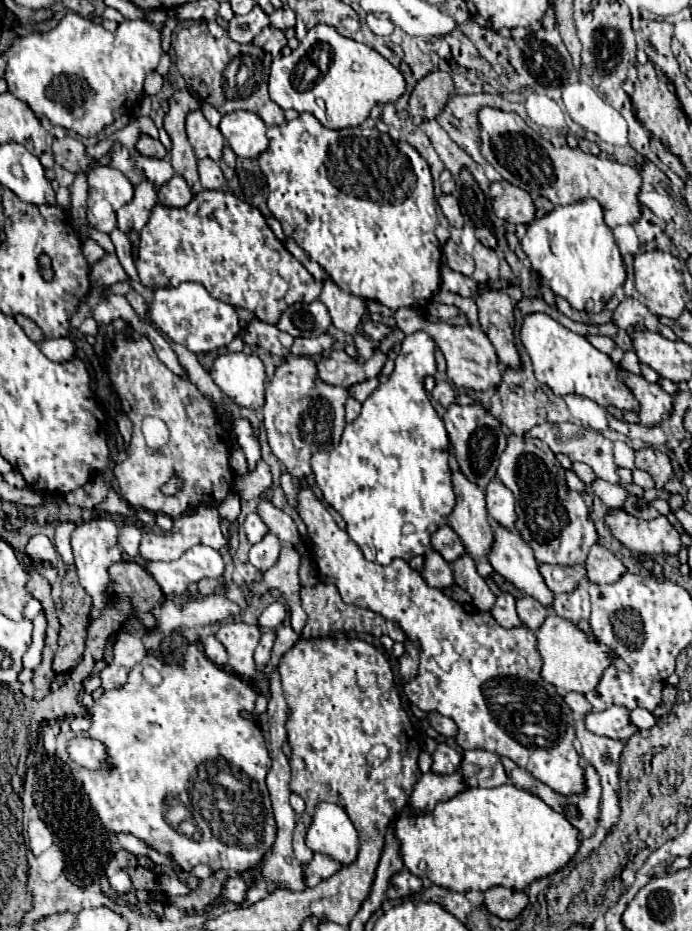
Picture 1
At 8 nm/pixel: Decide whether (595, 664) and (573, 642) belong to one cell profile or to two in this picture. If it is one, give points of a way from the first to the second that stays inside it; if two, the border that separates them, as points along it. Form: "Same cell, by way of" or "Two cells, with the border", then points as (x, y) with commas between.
Same cell, by way of (579, 657)

